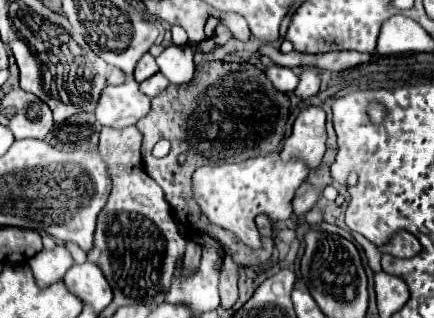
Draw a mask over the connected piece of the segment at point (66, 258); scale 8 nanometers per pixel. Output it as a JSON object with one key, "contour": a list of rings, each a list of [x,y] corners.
{"contour":[[[58,244],[54,250],[40,250],[40,254],[30,258],[28,264],[34,272],[38,286],[46,288],[46,286],[62,280],[66,270],[74,264],[74,260],[72,260],[72,254],[68,252],[68,248],[64,244]]]}

